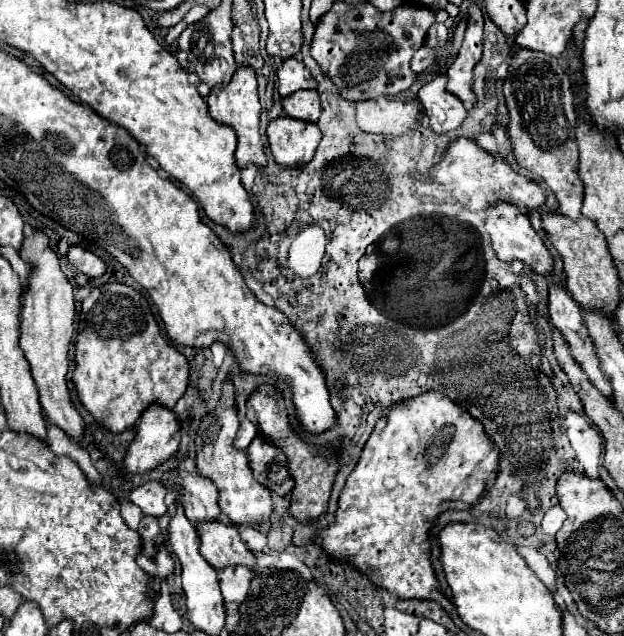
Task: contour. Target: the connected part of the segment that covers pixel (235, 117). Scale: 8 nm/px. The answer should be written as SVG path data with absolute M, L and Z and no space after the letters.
M238 65L236 75L232 75L230 83L226 83L224 87L214 87L210 91L210 95L206 97L206 103L208 103L212 119L216 119L218 123L234 127L234 131L238 135L238 147L236 147L236 163L238 163L238 167L244 167L248 163L264 165L266 163L266 155L264 155L264 147L262 147L260 131L258 131L258 127L260 127L258 125L260 101L258 101L258 91L256 91L254 69Z

